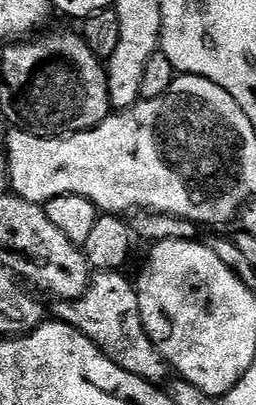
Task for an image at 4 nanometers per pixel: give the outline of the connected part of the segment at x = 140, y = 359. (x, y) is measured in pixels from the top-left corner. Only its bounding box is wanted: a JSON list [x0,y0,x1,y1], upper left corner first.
[53,270,171,383]

